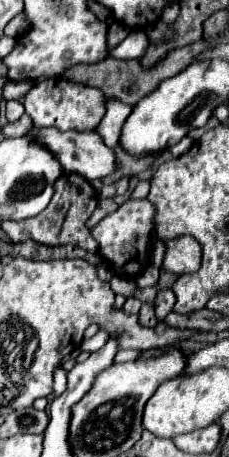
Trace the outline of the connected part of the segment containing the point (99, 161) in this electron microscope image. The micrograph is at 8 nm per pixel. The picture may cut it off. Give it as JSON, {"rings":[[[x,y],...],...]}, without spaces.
{"rings":[[[32,127],[26,135],[30,135],[32,139],[42,139],[42,143],[46,143],[46,147],[50,147],[52,151],[58,151],[58,159],[66,173],[78,173],[84,179],[94,181],[94,179],[104,179],[106,175],[114,173],[114,169],[116,169],[114,151],[108,149],[94,131],[80,133],[80,131],[58,131],[58,129],[50,129],[50,127]]]}

